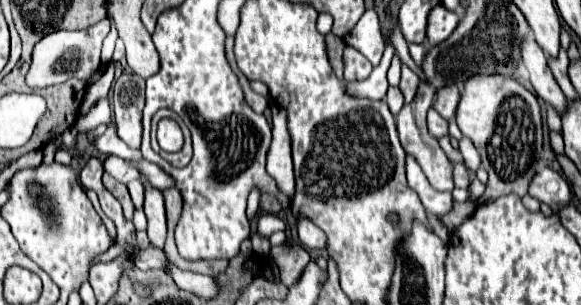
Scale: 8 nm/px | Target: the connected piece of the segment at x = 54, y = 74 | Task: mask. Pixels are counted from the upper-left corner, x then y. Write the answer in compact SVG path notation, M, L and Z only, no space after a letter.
M102 19L84 31L52 31L44 35L34 45L26 85L30 89L44 89L50 85L60 85L70 77L86 81L100 67L100 45L108 33L110 33L110 19Z

